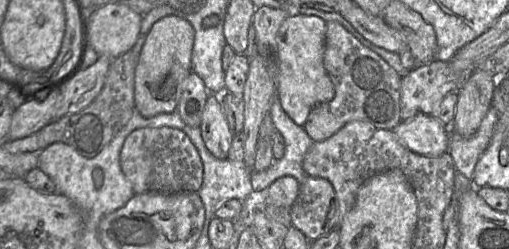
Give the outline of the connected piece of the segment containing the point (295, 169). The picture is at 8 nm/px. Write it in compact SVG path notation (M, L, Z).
M277 88L270 115L276 129L285 139L285 153L266 170L260 172L252 170L251 183L256 193L267 192L271 184L283 176L292 176L299 182L303 181L308 176L303 169L303 160L314 143L305 128L297 125L283 110L277 98Z

